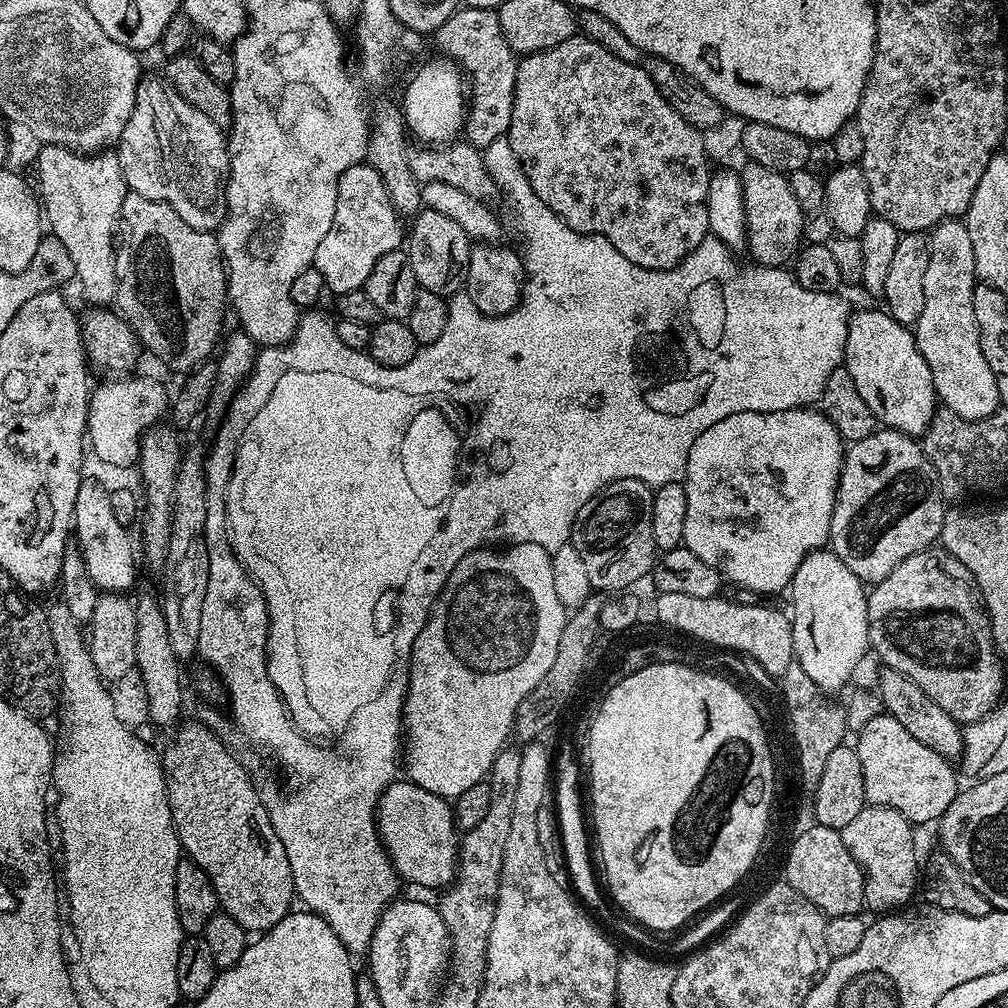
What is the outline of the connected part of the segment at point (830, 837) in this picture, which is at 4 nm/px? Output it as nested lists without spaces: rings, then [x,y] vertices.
[[[817,824],[804,835],[792,854],[789,865],[791,888],[798,890],[825,917],[855,916],[864,908],[864,871],[858,862],[846,850],[839,831]]]

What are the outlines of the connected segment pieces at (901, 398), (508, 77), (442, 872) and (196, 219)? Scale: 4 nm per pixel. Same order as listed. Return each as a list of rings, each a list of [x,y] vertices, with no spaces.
[[[864,308],[861,312],[853,311],[848,318],[843,367],[847,368],[850,378],[854,378],[858,394],[862,394],[866,406],[870,406],[883,427],[893,428],[913,438],[923,437],[936,413],[938,397],[930,366],[926,366],[926,358],[922,358],[913,329],[909,325],[897,322],[887,310],[880,309],[879,312],[876,308]]]
[[[461,6],[434,33],[436,44],[447,59],[455,60],[470,77],[470,107],[463,135],[473,147],[483,150],[490,142],[507,137],[514,110],[517,53],[502,34],[499,11]]]
[[[407,778],[397,779],[380,796],[376,806],[376,831],[401,881],[443,890],[456,878],[458,829],[452,804],[430,794]]]
[[[141,79],[136,91],[134,110],[126,130],[120,135],[116,157],[120,160],[120,172],[129,189],[142,198],[168,204],[182,218],[182,222],[203,232],[215,233],[224,220],[224,185],[228,183],[228,142],[225,133],[202,110],[194,110],[190,102],[183,100],[169,88],[163,79]]]

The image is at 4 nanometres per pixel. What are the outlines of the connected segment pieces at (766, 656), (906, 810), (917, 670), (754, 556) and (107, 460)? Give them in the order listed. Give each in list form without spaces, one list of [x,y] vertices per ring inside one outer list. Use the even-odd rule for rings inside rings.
[[[659,593],[655,597],[656,616],[668,628],[676,632],[685,632],[686,637],[694,640],[698,636],[719,641],[753,652],[765,668],[784,674],[794,662],[792,651],[792,621],[776,608],[767,608],[764,604],[735,604],[720,596],[710,598],[690,598],[690,594]]]
[[[887,714],[870,718],[857,736],[860,737],[854,740],[854,747],[862,762],[867,803],[898,810],[913,826],[939,821],[958,791],[956,772],[952,769],[955,767],[950,761],[942,754],[934,754],[930,746],[922,746],[902,722]]]
[[[933,546],[926,552],[910,554],[910,558],[906,558],[906,562],[898,562],[898,566],[894,566],[894,570],[890,570],[890,574],[886,574],[886,578],[882,578],[878,583],[871,585],[868,592],[868,643],[871,651],[877,652],[885,660],[883,663],[887,667],[914,681],[931,700],[936,700],[938,706],[942,706],[942,710],[946,710],[946,714],[953,716],[961,726],[972,724],[975,720],[981,720],[1001,703],[1002,697],[1000,695],[1004,692],[1005,665],[1002,663],[1000,655],[996,653],[996,643],[992,637],[992,623],[988,620],[984,601],[970,570],[966,570],[966,566],[962,566],[962,562],[958,562],[958,558],[954,558],[948,551]]]
[[[791,408],[777,412],[743,412],[730,414],[730,418],[722,418],[722,422],[714,422],[690,446],[686,474],[682,481],[686,490],[686,530],[684,531],[683,547],[689,548],[706,566],[714,566],[725,581],[733,580],[752,592],[780,592],[789,587],[801,562],[808,555],[823,549],[829,543],[830,518],[834,514],[836,491],[840,485],[840,471],[844,465],[846,442],[838,434],[832,422],[826,419],[823,411],[807,408]]]
[[[126,374],[108,378],[89,395],[88,431],[89,447],[104,464],[114,468],[132,467],[139,461],[140,437],[145,429],[159,423],[167,411],[160,408],[160,392],[167,385],[154,376]]]

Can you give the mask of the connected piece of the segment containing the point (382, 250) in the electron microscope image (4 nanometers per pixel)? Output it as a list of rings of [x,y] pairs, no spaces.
[[[366,162],[350,166],[338,182],[334,222],[330,222],[330,230],[326,230],[322,242],[318,242],[318,250],[312,259],[318,274],[322,274],[325,289],[336,296],[361,291],[378,258],[397,251],[405,243],[406,228],[400,223],[402,217],[394,210],[378,170]]]

